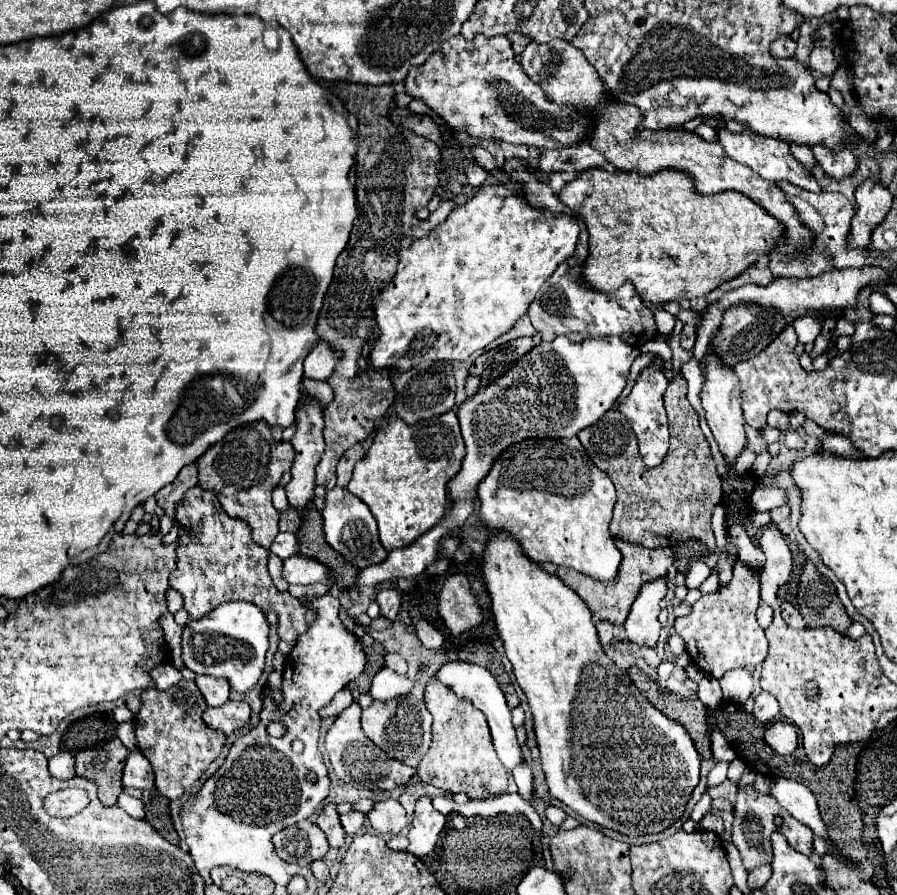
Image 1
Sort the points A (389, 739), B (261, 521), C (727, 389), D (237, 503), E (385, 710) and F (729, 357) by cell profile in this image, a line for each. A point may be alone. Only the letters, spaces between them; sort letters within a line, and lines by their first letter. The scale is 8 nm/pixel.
A E
B D
C
F

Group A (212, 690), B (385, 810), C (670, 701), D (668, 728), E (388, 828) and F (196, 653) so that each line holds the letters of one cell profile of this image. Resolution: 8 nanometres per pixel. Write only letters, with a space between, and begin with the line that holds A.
A
B E
C
D
F

